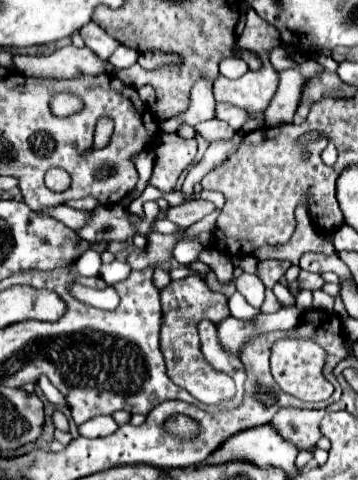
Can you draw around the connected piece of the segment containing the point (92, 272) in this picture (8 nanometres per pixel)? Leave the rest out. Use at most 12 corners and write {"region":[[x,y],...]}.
{"region":[[84,252],[70,270],[78,276],[96,276],[100,254]]}

